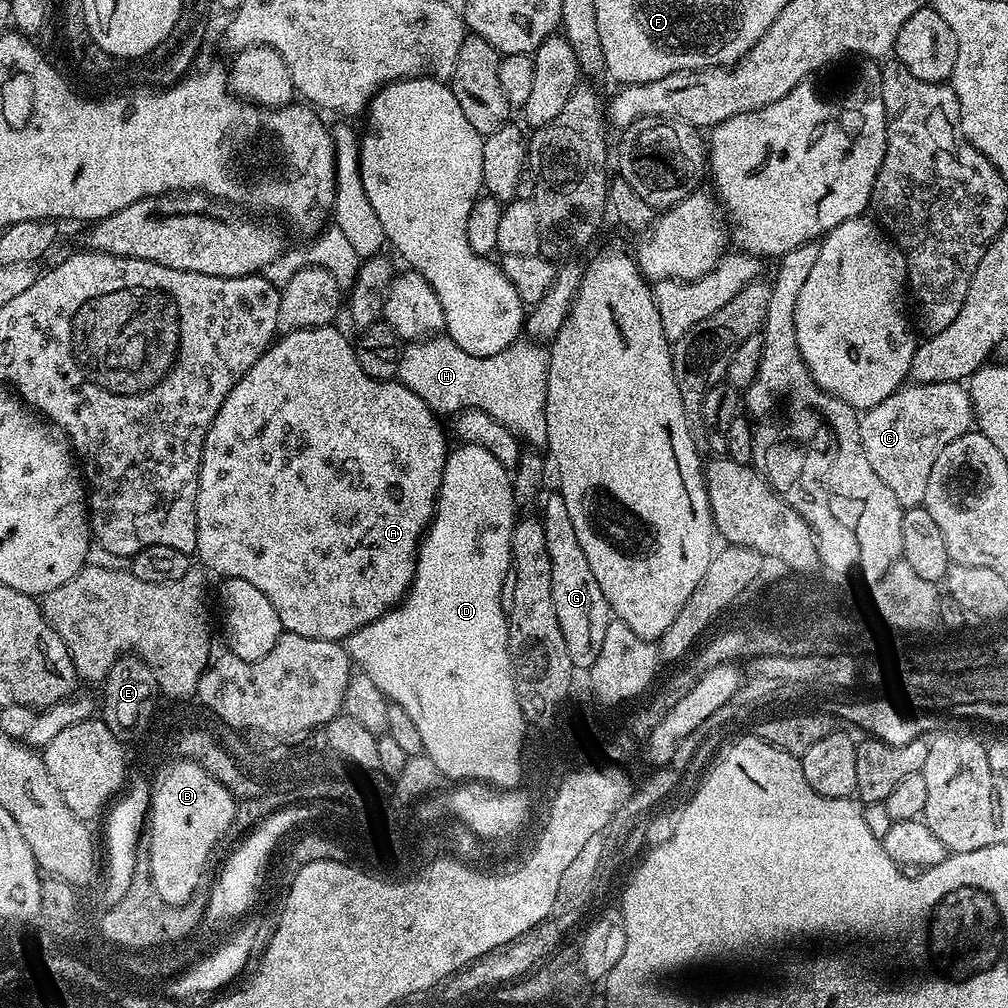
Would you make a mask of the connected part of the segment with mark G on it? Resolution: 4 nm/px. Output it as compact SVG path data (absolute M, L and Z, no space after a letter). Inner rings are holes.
M558 494L546 496L543 497L545 500L542 519L546 550L550 554L554 614L558 614L558 626L562 626L562 638L566 638L566 650L570 650L573 669L588 670L598 658L598 650L602 650L610 609L601 588L598 587L598 581L590 571L590 562L586 562L586 554L582 554L582 546L578 546L578 534L574 534L574 522L570 522L566 502Z

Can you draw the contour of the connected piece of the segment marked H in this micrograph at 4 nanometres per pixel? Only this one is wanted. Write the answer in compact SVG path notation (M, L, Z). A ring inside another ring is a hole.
M446 334L412 342L401 351L398 380L411 395L422 398L433 412L455 414L468 408L490 414L502 426L516 433L525 445L547 449L546 378L547 347L536 342L517 342L498 354L475 356L466 354ZM408 387L408 388L407 388Z

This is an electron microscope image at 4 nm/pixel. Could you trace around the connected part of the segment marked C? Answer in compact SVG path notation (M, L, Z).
M909 383L890 398L860 416L860 437L866 459L882 483L898 498L901 508L919 508L926 498L926 484L938 454L962 434L973 431L972 397L963 383Z

